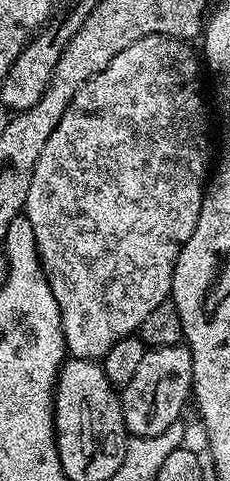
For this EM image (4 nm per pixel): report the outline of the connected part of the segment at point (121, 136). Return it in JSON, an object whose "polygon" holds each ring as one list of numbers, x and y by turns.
{"polygon":[[151,35,119,51,119,55,115,55,115,59,111,59,111,63,107,63,103,71,96,73,70,99,67,111,63,111,63,119,59,119,55,131,51,131,51,139,43,143,43,151,33,168,23,215,29,220,31,227,35,227,37,253,41,257,41,266,51,287,51,295,55,295,55,303,59,303,65,347,70,358,82,357,85,361,97,361,105,357,107,351,111,351,111,347,119,343,119,339,136,334,143,319,147,319,147,315,151,315,155,307,170,300,177,256,181,253,181,246,187,243,187,239,191,239,195,231,203,190,207,185,204,145,208,143,209,137,205,134,205,101,200,93,203,65,198,54,196,57,189,45,192,44,186,43,180,37]]}

